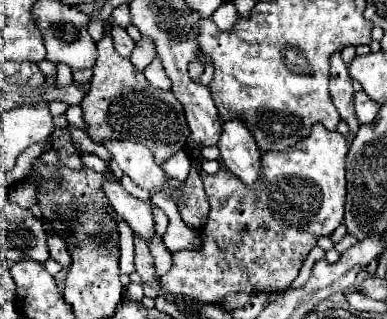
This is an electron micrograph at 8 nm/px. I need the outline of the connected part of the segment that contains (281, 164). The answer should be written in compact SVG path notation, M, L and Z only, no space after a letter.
M313 125L309 139L299 141L297 145L283 149L281 153L263 153L263 169L261 169L261 177L257 181L257 185L243 185L237 177L231 177L229 171L217 171L215 175L207 175L205 171L201 171L203 183L205 183L205 193L209 197L211 203L211 211L207 217L207 223L203 227L203 247L201 251L177 251L173 255L173 267L169 273L165 273L161 279L165 281L165 291L167 293L175 293L175 295L187 295L193 297L197 301L205 301L205 303L219 303L225 295L229 293L273 293L273 291L283 291L291 285L291 281L297 277L305 257L309 255L309 251L315 247L317 237L321 235L331 235L343 221L343 205L345 205L345 157L349 151L349 141L337 133L337 131L329 131L323 125Z

